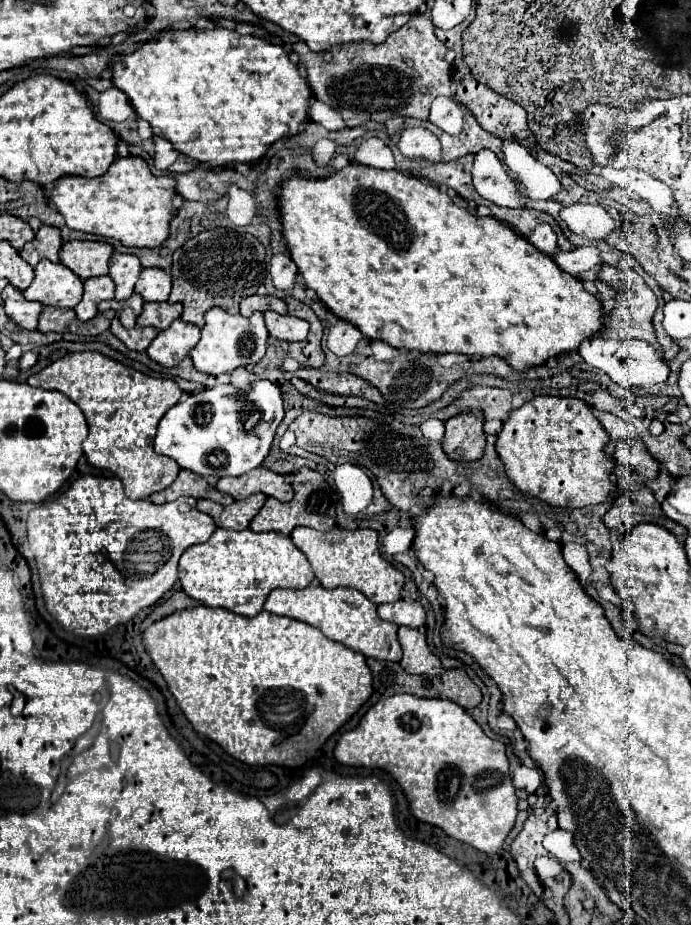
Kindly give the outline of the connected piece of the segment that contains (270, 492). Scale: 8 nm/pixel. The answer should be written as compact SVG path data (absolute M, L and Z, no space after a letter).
M257 468L247 474L241 474L241 476L221 478L217 482L217 490L231 494L235 500L247 498L257 492L261 492L265 496L273 496L279 502L289 502L293 498L291 484L287 484L281 474L271 472L267 468Z

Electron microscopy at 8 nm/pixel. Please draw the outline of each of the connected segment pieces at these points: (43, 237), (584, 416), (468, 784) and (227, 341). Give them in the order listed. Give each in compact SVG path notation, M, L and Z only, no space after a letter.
M41 226L35 234L35 252L39 258L47 258L51 262L59 262L59 248L61 248L61 232L55 226Z
M535 396L513 410L497 434L497 452L509 480L551 506L585 508L611 500L617 488L611 484L613 458L605 454L609 434L595 418L589 404L577 398Z
M395 694L387 700L379 700L367 710L357 728L341 734L333 756L347 766L385 768L401 784L419 820L439 826L447 836L485 854L497 854L515 824L517 796L509 776L505 744L489 738L465 708L451 700L417 698L411 694Z
M211 308L205 314L205 326L201 328L201 340L193 346L189 356L193 358L193 364L199 372L217 376L223 372L231 372L239 366L259 362L265 354L267 338L269 338L269 332L265 328L263 312L253 312L253 316L245 318L241 314L229 314L223 308Z

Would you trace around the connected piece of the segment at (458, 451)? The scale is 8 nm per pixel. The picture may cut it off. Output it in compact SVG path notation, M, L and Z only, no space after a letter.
M481 410L461 412L451 416L445 422L445 436L443 436L443 450L453 460L477 460L483 456L485 448L485 432L483 432L485 416Z

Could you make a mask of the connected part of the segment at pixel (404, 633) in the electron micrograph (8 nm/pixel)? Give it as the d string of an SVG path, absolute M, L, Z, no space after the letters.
M407 626L399 628L399 644L403 648L401 666L409 674L441 674L439 658L429 650L425 634L419 630L411 630Z

